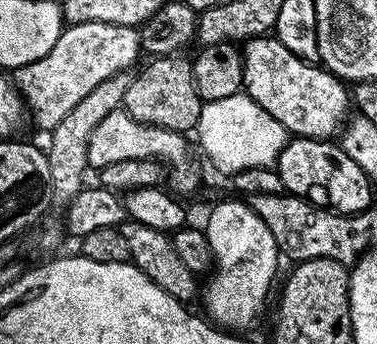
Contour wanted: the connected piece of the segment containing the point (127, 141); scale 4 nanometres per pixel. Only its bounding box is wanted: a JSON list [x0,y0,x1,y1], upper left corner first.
[86,109,200,194]

